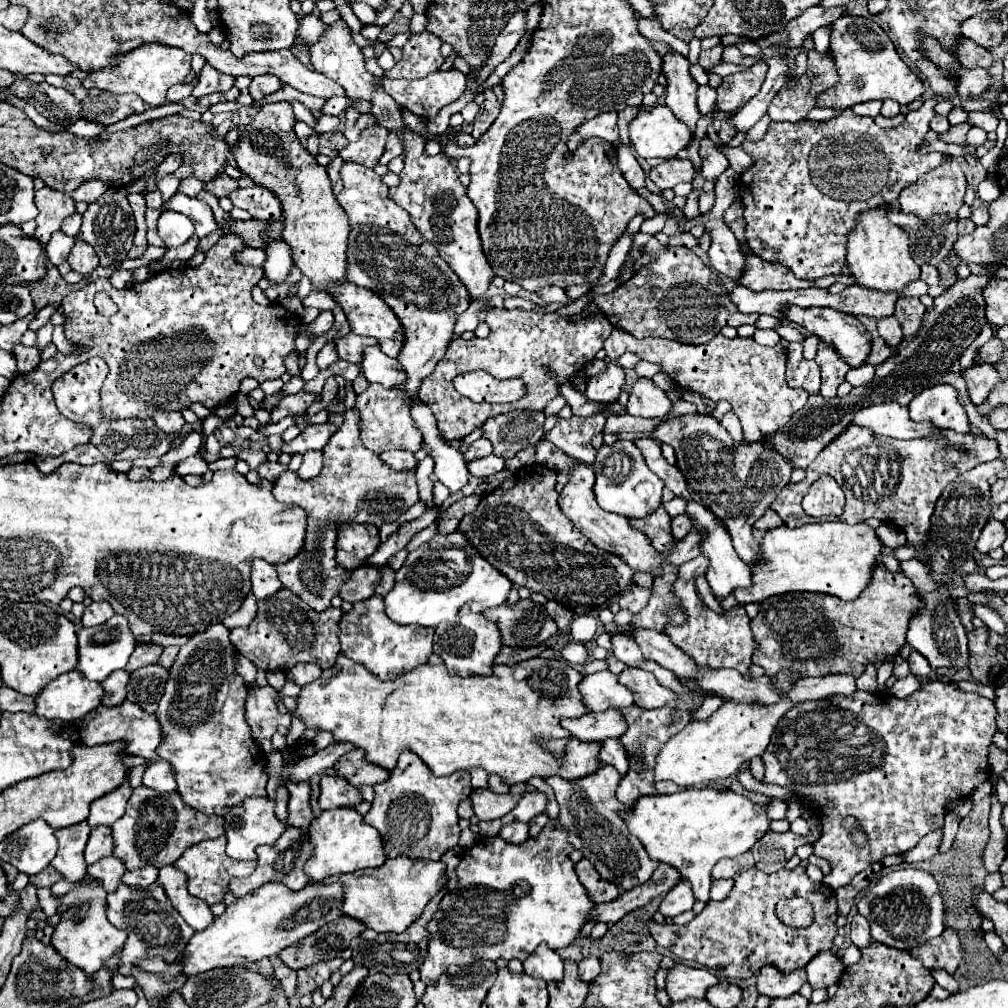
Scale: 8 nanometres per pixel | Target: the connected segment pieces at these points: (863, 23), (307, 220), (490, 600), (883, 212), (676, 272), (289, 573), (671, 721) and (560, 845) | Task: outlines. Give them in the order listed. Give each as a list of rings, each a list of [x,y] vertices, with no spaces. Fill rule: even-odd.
[[[841,16],[833,24],[831,32],[831,54],[837,64],[839,84],[821,98],[821,108],[851,108],[853,104],[869,100],[895,100],[901,106],[911,104],[923,94],[923,80],[911,72],[911,68],[901,60],[887,32],[869,18]]]
[[[275,102],[265,104],[251,124],[239,128],[239,140],[237,148],[233,150],[237,168],[251,178],[255,184],[271,190],[283,208],[283,238],[293,246],[293,256],[297,258],[297,268],[311,278],[313,288],[325,290],[329,282],[345,282],[345,248],[347,248],[347,236],[349,236],[349,222],[345,218],[345,212],[337,206],[337,200],[331,190],[331,182],[327,176],[327,170],[317,164],[317,160],[309,154],[309,150],[303,148],[299,138],[293,130],[293,108],[289,102]]]
[[[461,532],[447,536],[437,534],[411,552],[401,570],[395,572],[395,584],[385,596],[385,612],[397,624],[437,626],[439,622],[455,622],[459,608],[467,602],[473,612],[499,606],[507,600],[511,586],[513,582],[493,570],[493,566],[461,538]]]
[[[877,206],[857,214],[857,224],[851,228],[847,238],[847,264],[851,274],[857,278],[857,284],[873,290],[899,292],[907,282],[919,278],[919,266],[911,258],[907,232],[887,220],[889,208],[891,206]]]
[[[651,238],[645,252],[653,254],[657,260],[641,268],[613,292],[593,300],[615,328],[625,330],[635,338],[657,336],[685,344],[705,344],[717,336],[723,326],[737,328],[741,324],[755,324],[759,318],[759,314],[739,314],[733,302],[729,302],[729,290],[723,286],[721,278],[689,248],[663,246],[657,238]]]
[[[347,410],[343,426],[329,438],[329,442],[323,448],[323,468],[321,468],[321,472],[315,478],[303,480],[303,478],[297,476],[297,472],[285,470],[273,482],[273,496],[279,502],[297,504],[307,514],[307,534],[305,534],[305,542],[303,542],[301,552],[295,558],[291,558],[289,562],[277,564],[275,570],[277,570],[279,580],[283,582],[283,586],[293,590],[309,608],[313,608],[317,612],[327,610],[331,606],[331,598],[337,594],[341,584],[351,576],[347,570],[343,570],[335,562],[335,540],[337,540],[339,526],[341,524],[349,524],[349,522],[361,522],[361,524],[365,522],[365,524],[373,524],[373,526],[381,528],[383,524],[397,522],[397,518],[403,514],[403,510],[409,510],[413,504],[419,502],[415,468],[397,472],[391,466],[387,466],[385,462],[381,462],[381,458],[375,452],[371,452],[371,450],[367,450],[363,446],[363,442],[359,438],[357,420],[359,420],[359,410]]]
[[[677,676],[677,680],[685,686],[685,694],[675,694],[675,702],[669,702],[669,704],[665,704],[661,708],[653,708],[653,710],[645,710],[645,708],[639,708],[639,706],[627,706],[627,708],[621,710],[623,718],[627,720],[627,732],[619,740],[627,748],[629,772],[619,782],[617,798],[625,806],[633,806],[633,802],[637,800],[637,796],[659,794],[653,774],[655,774],[655,758],[657,758],[661,746],[669,738],[673,738],[675,734],[679,734],[693,720],[693,710],[697,710],[697,706],[701,706],[705,698],[717,696],[717,694],[713,694],[709,690],[703,690],[701,686],[697,686],[697,682],[693,682],[689,678]]]
[[[549,820],[549,824],[535,836],[521,844],[509,844],[501,836],[479,838],[469,850],[463,852],[457,866],[457,886],[443,896],[437,912],[427,924],[429,948],[427,958],[421,964],[421,980],[425,984],[437,982],[437,978],[451,964],[471,964],[475,960],[525,960],[537,944],[547,942],[553,950],[569,946],[579,930],[583,928],[589,910],[595,906],[589,902],[585,888],[581,886],[569,854],[573,846],[567,840],[567,830],[559,820]]]

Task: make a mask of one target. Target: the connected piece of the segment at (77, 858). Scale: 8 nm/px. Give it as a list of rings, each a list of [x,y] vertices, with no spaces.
[[[87,822],[55,830],[55,836],[59,840],[59,850],[57,856],[51,860],[51,866],[57,868],[69,882],[79,882],[87,874],[83,848],[87,844],[89,830],[91,828],[87,826]]]

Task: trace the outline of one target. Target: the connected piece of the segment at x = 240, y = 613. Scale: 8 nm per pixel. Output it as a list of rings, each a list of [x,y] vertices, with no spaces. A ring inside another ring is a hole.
[[[249,592],[245,602],[241,604],[241,608],[233,614],[233,616],[227,616],[223,618],[223,624],[227,628],[235,628],[235,626],[249,626],[249,622],[255,618],[255,610],[257,610],[257,600],[253,598],[253,594]]]

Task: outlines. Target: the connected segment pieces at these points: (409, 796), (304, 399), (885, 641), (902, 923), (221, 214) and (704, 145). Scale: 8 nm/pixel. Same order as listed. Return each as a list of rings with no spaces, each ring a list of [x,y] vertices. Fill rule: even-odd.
[[[413,752],[401,754],[397,766],[391,770],[391,776],[387,782],[381,786],[375,786],[375,800],[371,804],[371,810],[365,814],[365,822],[373,828],[379,830],[383,848],[387,858],[397,858],[397,856],[407,856],[407,858],[427,858],[427,860],[439,860],[445,850],[453,848],[459,842],[459,816],[457,816],[457,806],[463,798],[467,798],[473,792],[469,774],[453,774],[449,778],[437,778],[431,774],[431,770],[417,758]]]
[[[299,392],[295,396],[287,396],[279,402],[279,406],[271,412],[271,422],[279,422],[285,416],[297,416],[303,414],[313,402],[317,402],[321,396],[317,394],[307,394],[307,392]]]
[[[877,562],[873,566],[873,578],[869,580],[869,584],[863,588],[863,592],[851,600],[851,602],[845,602],[841,598],[833,598],[831,594],[783,594],[783,596],[773,596],[773,598],[767,598],[765,602],[761,602],[761,608],[759,608],[759,614],[755,616],[755,620],[751,620],[751,632],[753,632],[753,640],[757,642],[757,650],[753,654],[753,664],[759,664],[765,668],[765,674],[767,676],[773,676],[777,674],[779,670],[783,668],[791,668],[791,670],[799,670],[801,674],[805,676],[827,676],[827,674],[851,674],[855,678],[859,678],[863,672],[865,672],[865,666],[867,664],[881,664],[885,660],[893,660],[899,652],[899,648],[905,644],[905,634],[907,634],[907,628],[909,628],[909,618],[921,608],[921,600],[917,596],[917,588],[913,586],[913,582],[903,574],[903,572],[889,572],[885,570],[885,566],[881,562]]]
[[[899,868],[881,876],[879,882],[861,896],[857,910],[861,916],[869,918],[873,940],[899,950],[913,950],[921,942],[939,936],[945,928],[945,906],[941,902],[937,882],[929,872],[917,868]]]
[[[201,190],[197,194],[199,200],[205,200],[211,208],[213,208],[213,214],[215,214],[215,220],[217,224],[229,232],[229,234],[235,234],[243,240],[245,246],[249,248],[261,248],[261,242],[259,242],[259,232],[261,232],[261,220],[247,220],[247,222],[239,222],[239,220],[233,220],[225,210],[219,208],[217,204],[217,198],[205,190]]]
[[[709,138],[701,140],[699,156],[703,160],[703,164],[701,164],[703,178],[717,178],[721,172],[725,172],[729,168],[729,162],[727,162],[725,154],[721,152],[721,146],[713,144]]]

